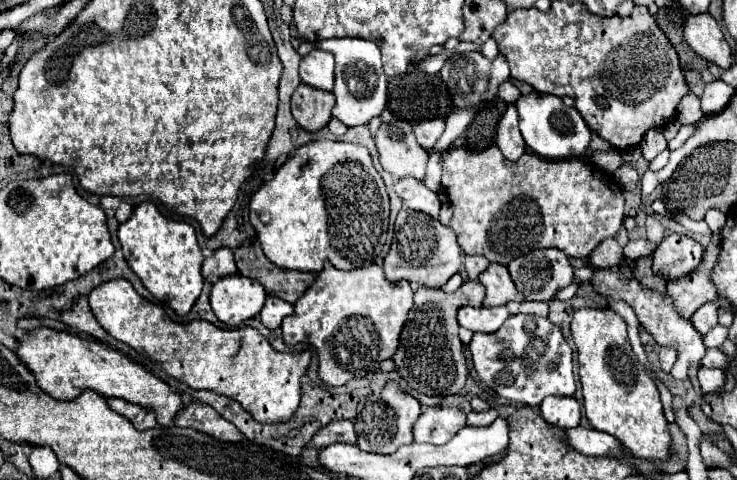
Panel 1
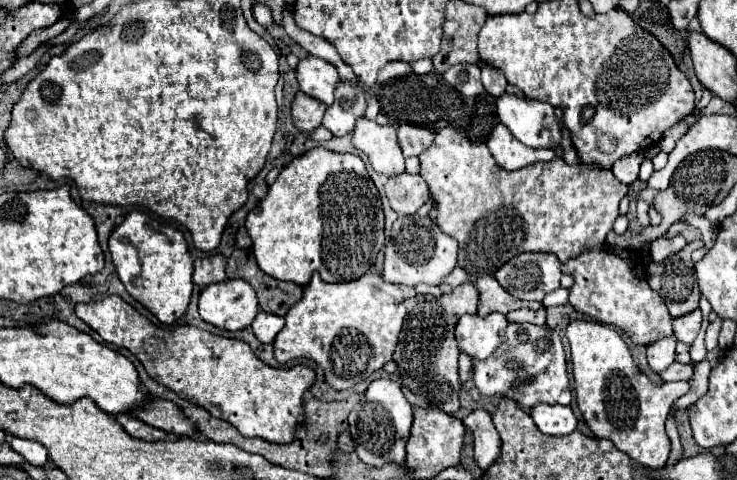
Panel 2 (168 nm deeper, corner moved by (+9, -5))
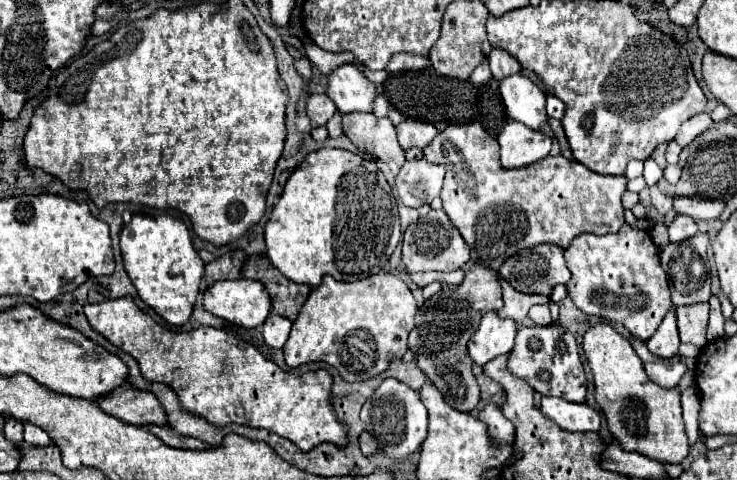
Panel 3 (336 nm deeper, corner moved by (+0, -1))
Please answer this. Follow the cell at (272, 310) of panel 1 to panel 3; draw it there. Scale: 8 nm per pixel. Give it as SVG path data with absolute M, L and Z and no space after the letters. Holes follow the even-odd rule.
M271 313L267 317L267 321L263 323L263 339L269 347L273 349L281 349L289 337L289 331L291 331L291 321L285 319L285 317L279 317L275 313Z

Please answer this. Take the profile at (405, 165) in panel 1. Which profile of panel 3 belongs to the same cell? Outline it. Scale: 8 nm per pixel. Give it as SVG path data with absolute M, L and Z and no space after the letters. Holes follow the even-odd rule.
M347 113L343 119L343 133L353 145L371 157L385 163L405 163L405 151L397 143L395 127L389 117L377 117L373 113Z

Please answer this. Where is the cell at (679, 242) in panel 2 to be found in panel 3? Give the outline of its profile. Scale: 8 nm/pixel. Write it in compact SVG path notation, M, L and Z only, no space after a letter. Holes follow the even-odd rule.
M677 215L669 223L669 239L671 239L671 243L681 243L681 241L693 237L695 233L697 233L697 223L687 215Z

